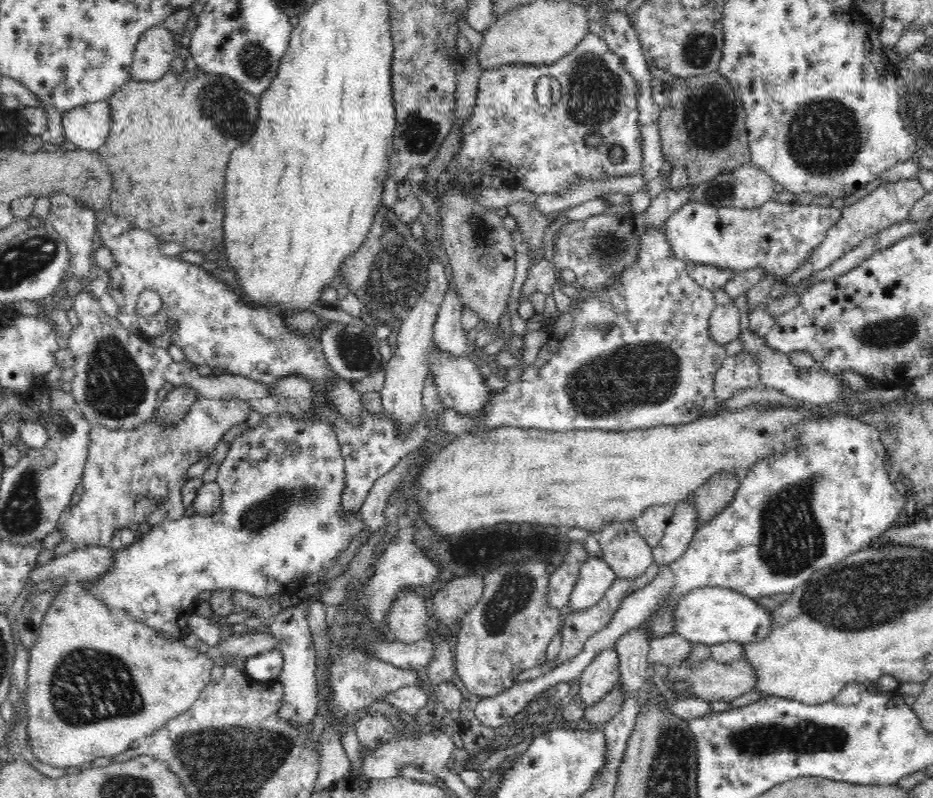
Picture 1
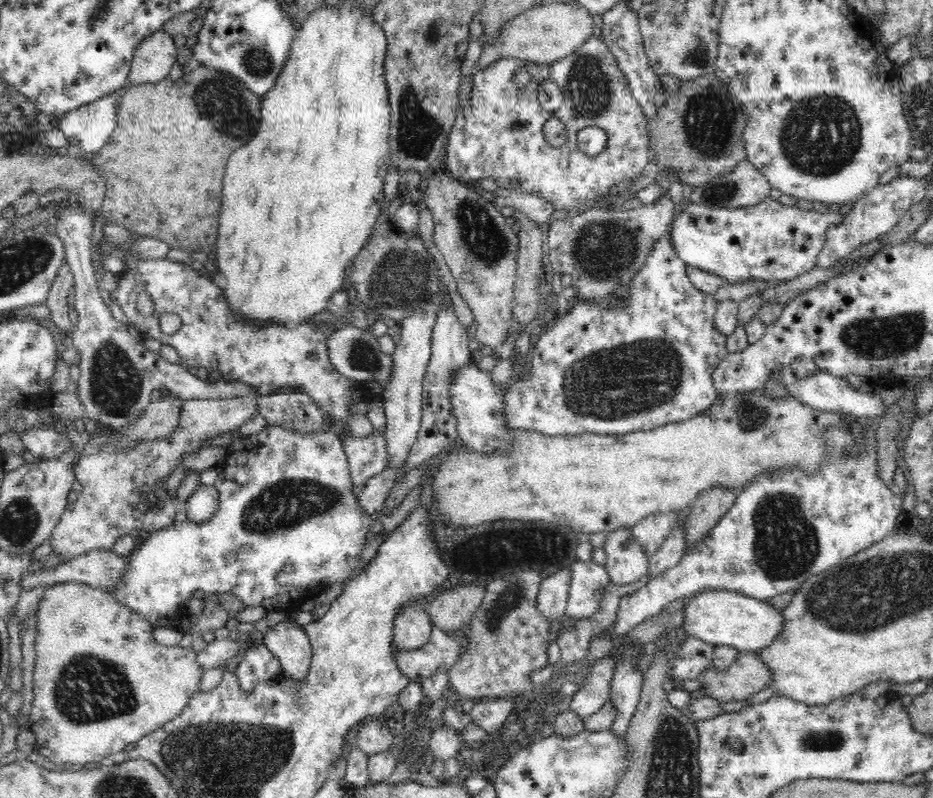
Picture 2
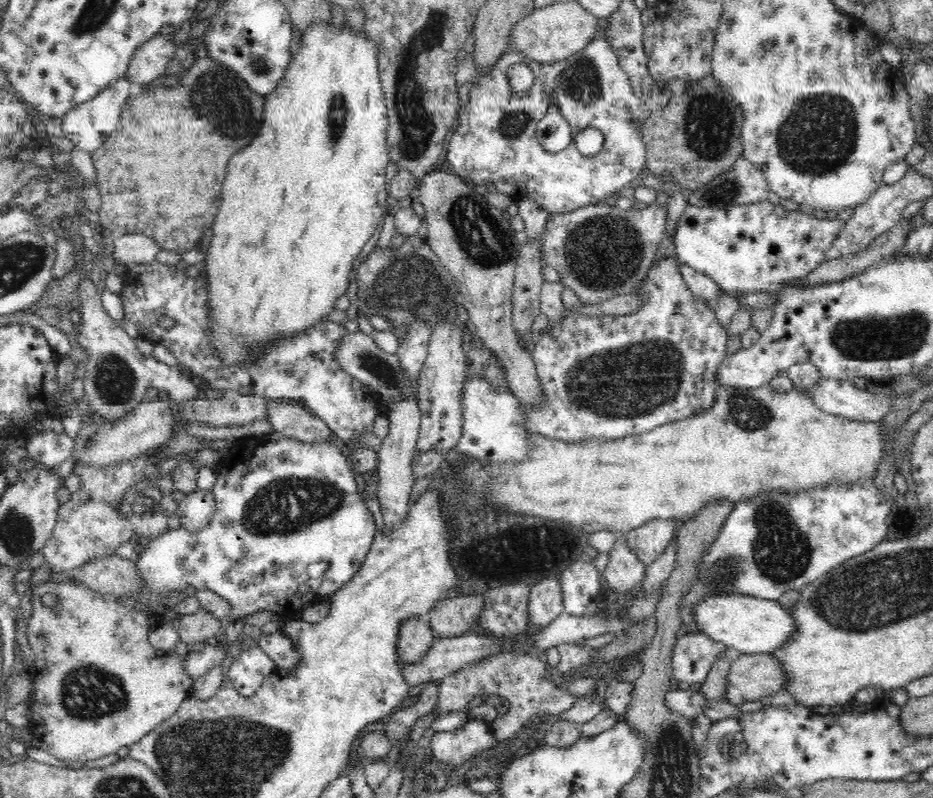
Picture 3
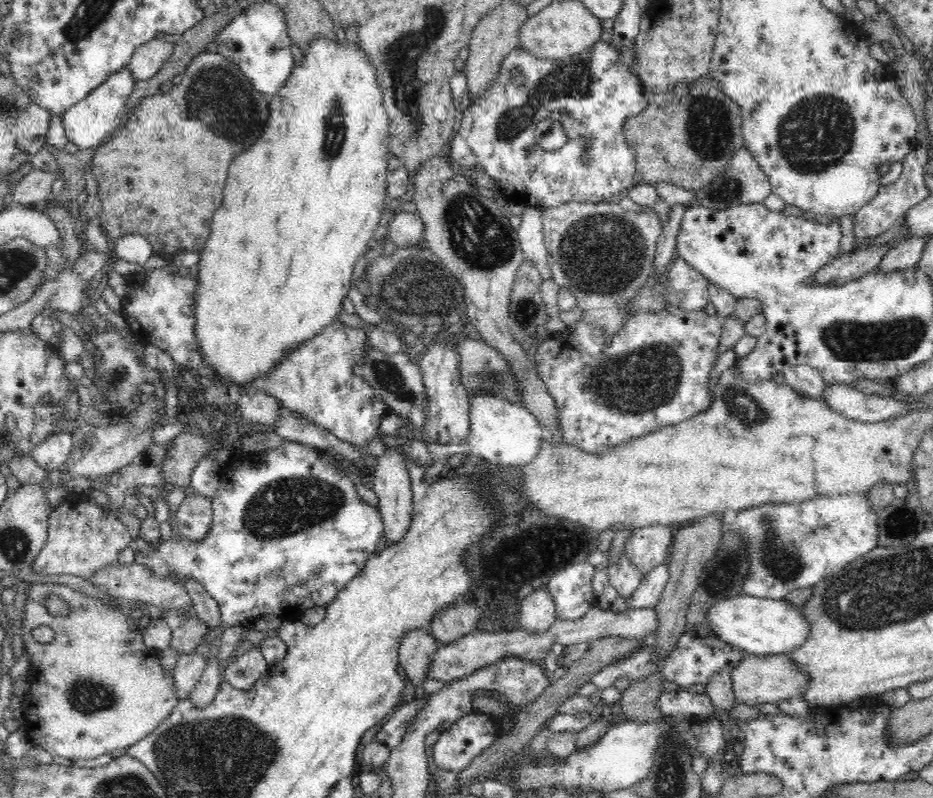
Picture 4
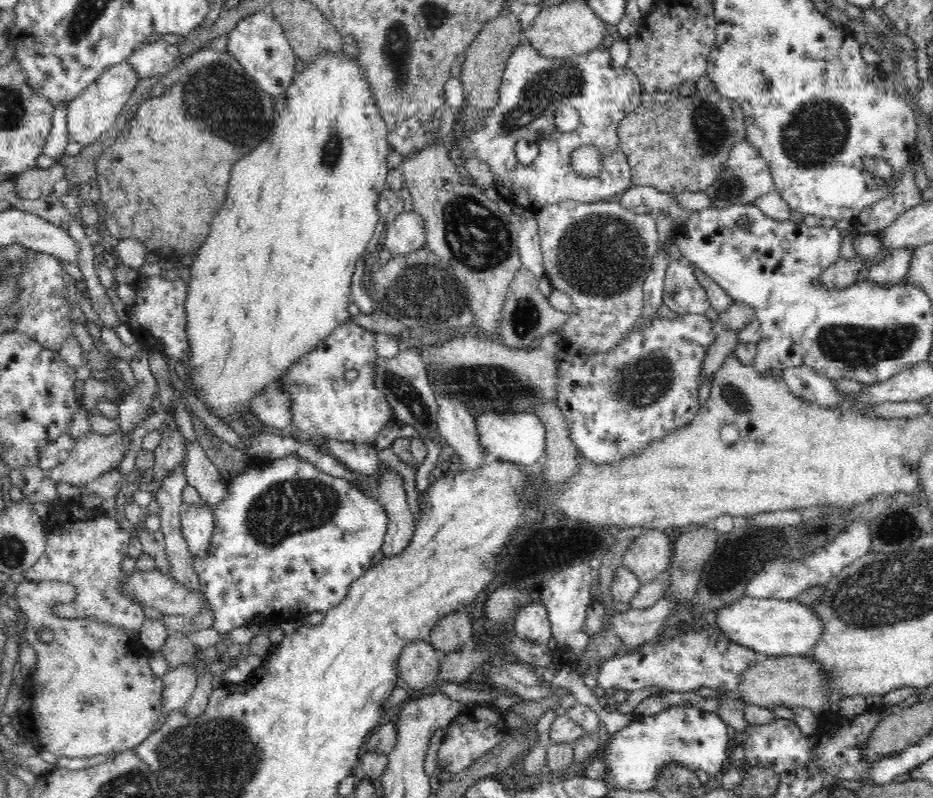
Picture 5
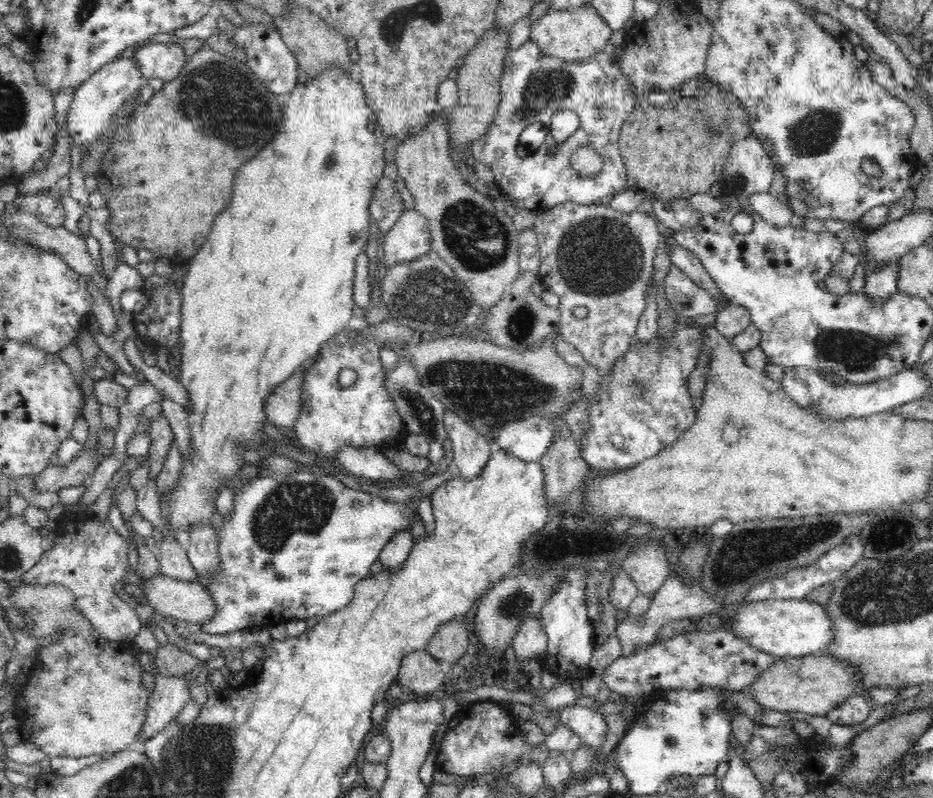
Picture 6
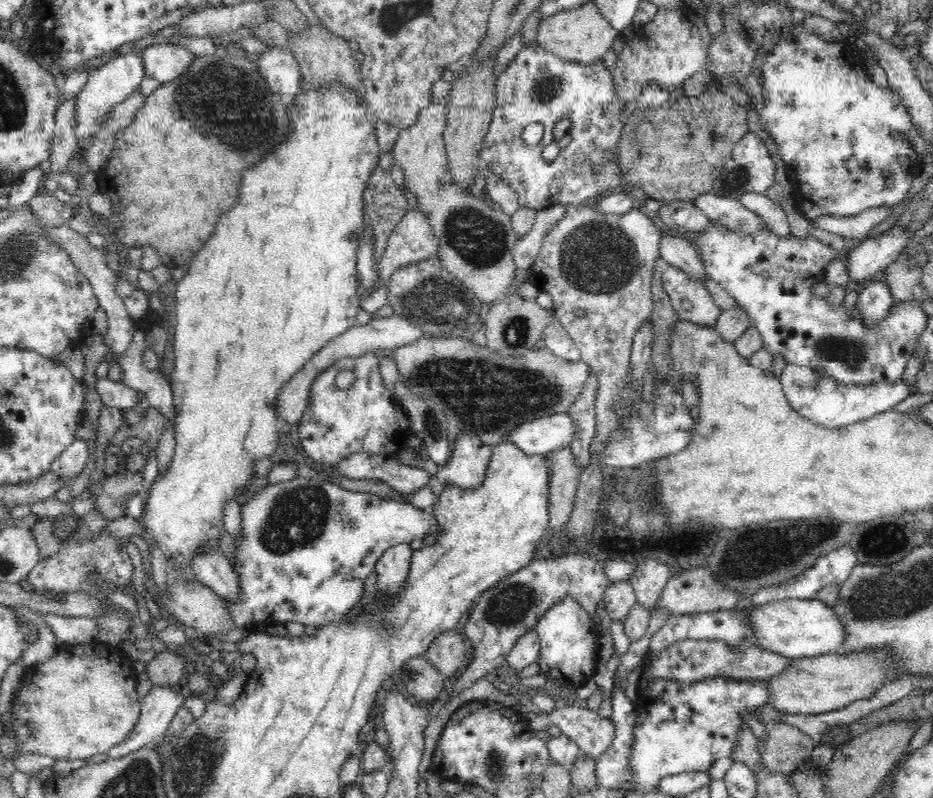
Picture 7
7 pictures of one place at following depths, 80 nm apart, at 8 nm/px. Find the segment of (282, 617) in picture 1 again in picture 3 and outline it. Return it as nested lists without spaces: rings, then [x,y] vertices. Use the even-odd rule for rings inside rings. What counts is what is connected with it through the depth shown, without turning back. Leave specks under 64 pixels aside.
[[[280,630],[268,636],[262,635],[256,644],[279,668],[292,670],[298,664],[298,653],[294,651],[292,641],[282,635]]]

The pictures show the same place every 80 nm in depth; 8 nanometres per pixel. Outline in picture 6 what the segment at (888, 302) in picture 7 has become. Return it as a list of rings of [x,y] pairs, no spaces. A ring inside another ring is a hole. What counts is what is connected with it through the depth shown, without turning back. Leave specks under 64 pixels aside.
[[[890,263],[866,274],[862,295],[866,295],[874,305],[883,305],[892,295],[898,293],[896,272],[898,269],[894,267],[894,263]]]

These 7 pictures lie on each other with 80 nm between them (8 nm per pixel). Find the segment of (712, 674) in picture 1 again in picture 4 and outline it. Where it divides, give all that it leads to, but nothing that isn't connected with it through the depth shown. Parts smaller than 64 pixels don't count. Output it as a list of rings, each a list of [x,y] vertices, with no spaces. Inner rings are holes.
[[[790,654],[783,655],[748,655],[731,672],[733,678],[734,693],[739,704],[779,705],[780,702],[791,701],[800,698],[806,701],[805,688],[811,681],[809,672],[799,667],[797,662],[792,660]]]

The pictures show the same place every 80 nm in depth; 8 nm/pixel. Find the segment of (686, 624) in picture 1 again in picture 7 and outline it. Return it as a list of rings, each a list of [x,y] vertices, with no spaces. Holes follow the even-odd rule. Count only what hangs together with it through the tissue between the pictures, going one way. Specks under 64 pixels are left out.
[[[815,598],[784,599],[757,605],[751,612],[751,619],[760,648],[792,659],[807,659],[841,652],[847,639],[846,627],[838,618],[835,607]]]

